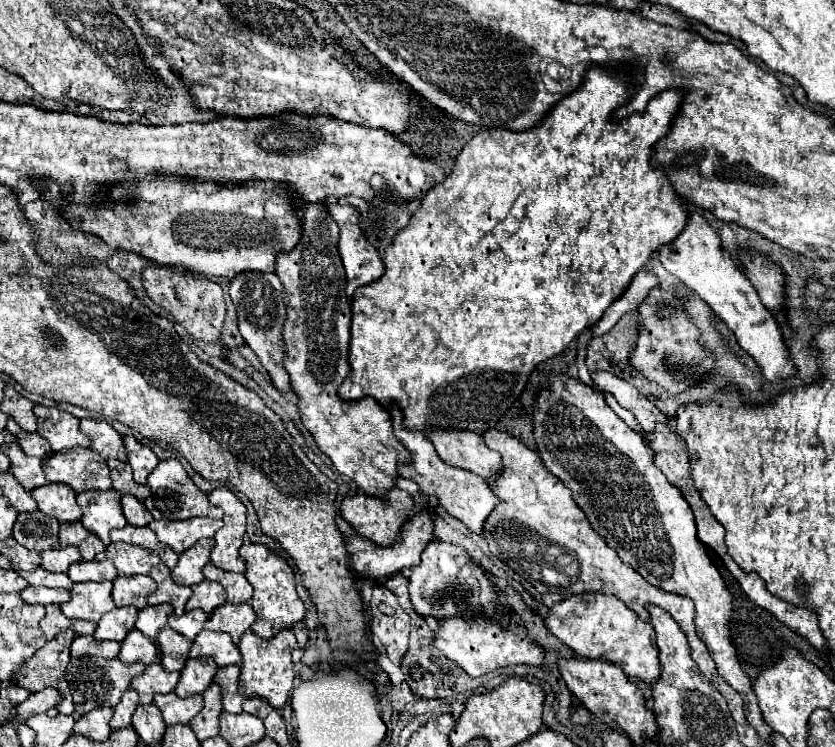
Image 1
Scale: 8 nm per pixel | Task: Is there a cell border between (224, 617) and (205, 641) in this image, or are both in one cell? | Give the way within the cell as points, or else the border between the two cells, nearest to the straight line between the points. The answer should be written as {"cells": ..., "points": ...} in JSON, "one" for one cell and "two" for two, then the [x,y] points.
{"cells":"two","points":[[204,628],[211,631],[224,631],[225,633],[229,634],[229,637],[232,637],[232,642],[237,643]]}

